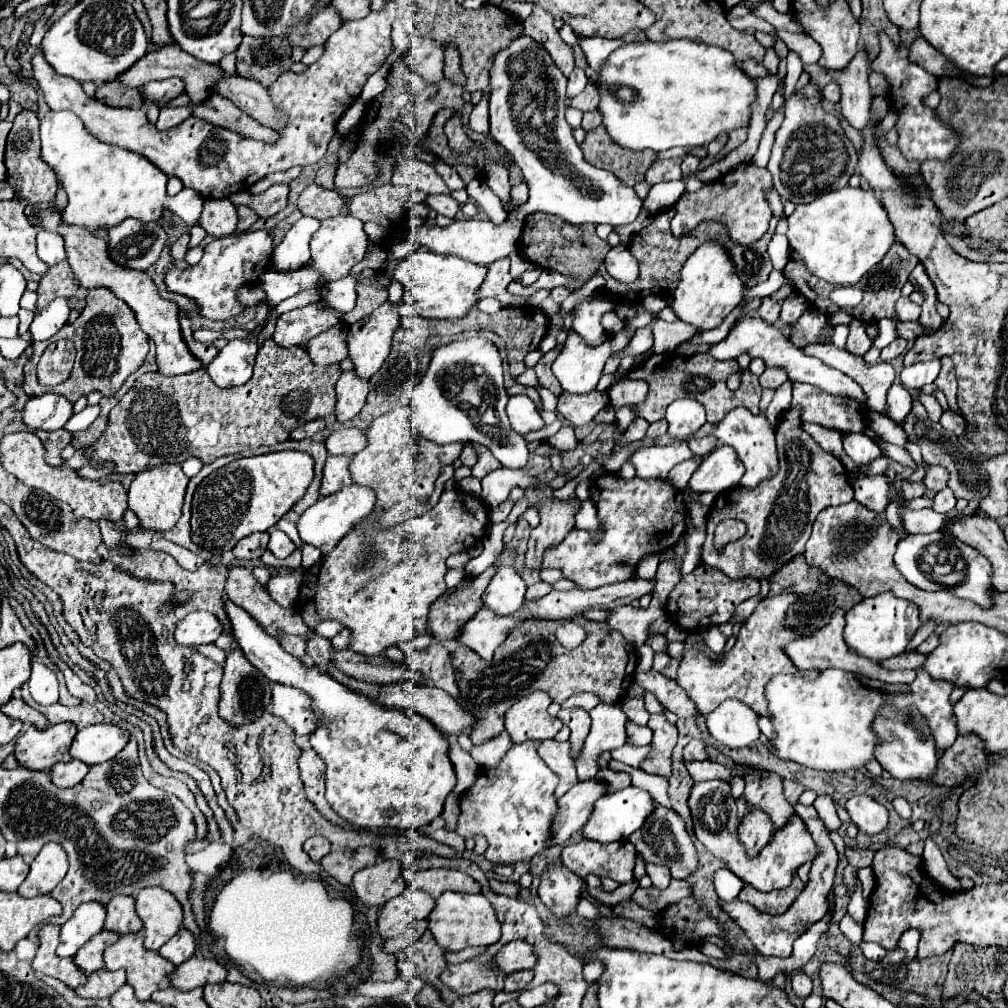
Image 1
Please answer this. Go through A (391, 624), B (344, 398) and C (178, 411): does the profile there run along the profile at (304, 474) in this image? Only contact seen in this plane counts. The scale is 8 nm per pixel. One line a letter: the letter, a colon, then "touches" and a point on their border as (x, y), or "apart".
A: apart
B: apart
C: touches (305, 452)

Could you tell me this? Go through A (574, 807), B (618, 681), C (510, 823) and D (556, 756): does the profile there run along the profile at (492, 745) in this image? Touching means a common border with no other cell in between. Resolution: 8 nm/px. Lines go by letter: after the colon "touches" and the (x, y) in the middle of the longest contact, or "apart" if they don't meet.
A: apart
B: touches (489, 738)
C: touches (500, 760)
D: apart

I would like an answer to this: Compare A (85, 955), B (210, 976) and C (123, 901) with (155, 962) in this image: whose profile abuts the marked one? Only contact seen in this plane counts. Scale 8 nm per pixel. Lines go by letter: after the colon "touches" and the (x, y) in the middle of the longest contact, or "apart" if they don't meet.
A: touches (105, 948)
B: touches (169, 977)
C: touches (130, 933)

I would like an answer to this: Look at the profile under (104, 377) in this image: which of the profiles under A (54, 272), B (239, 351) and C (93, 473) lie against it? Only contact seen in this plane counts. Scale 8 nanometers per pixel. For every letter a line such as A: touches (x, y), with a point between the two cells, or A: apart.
A: touches (85, 301)
B: apart
C: apart

